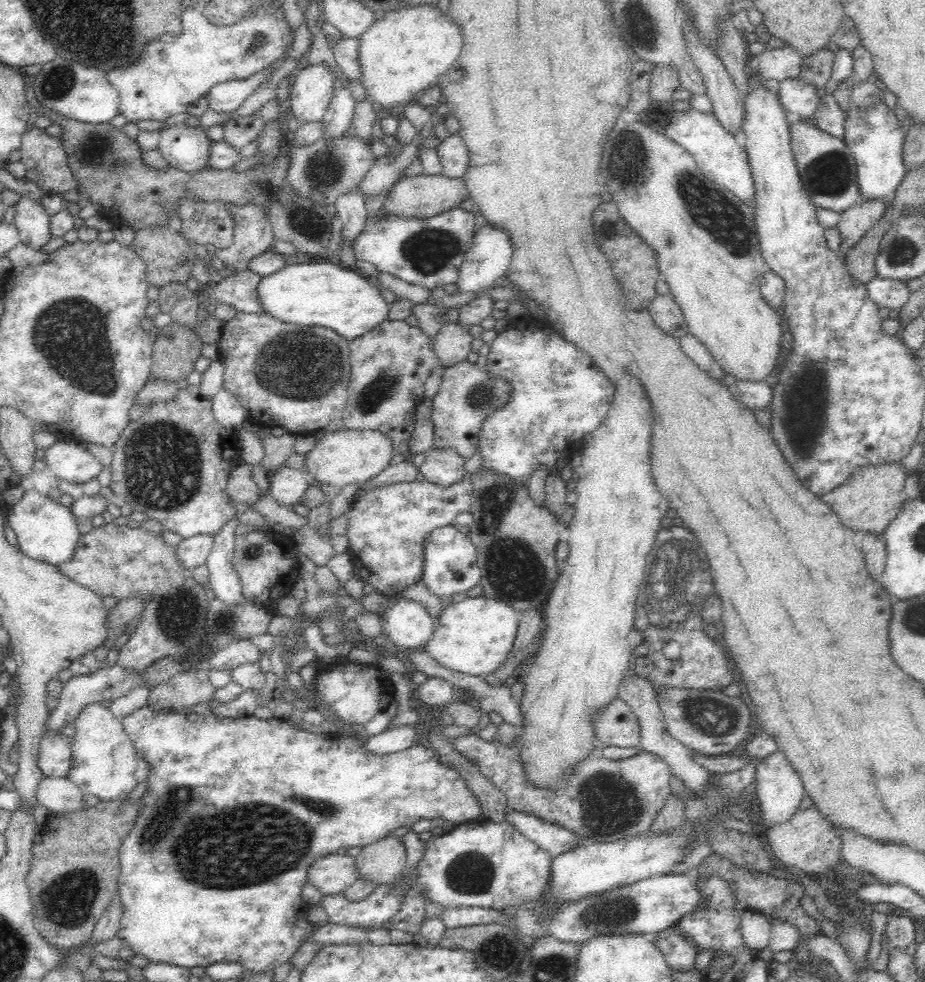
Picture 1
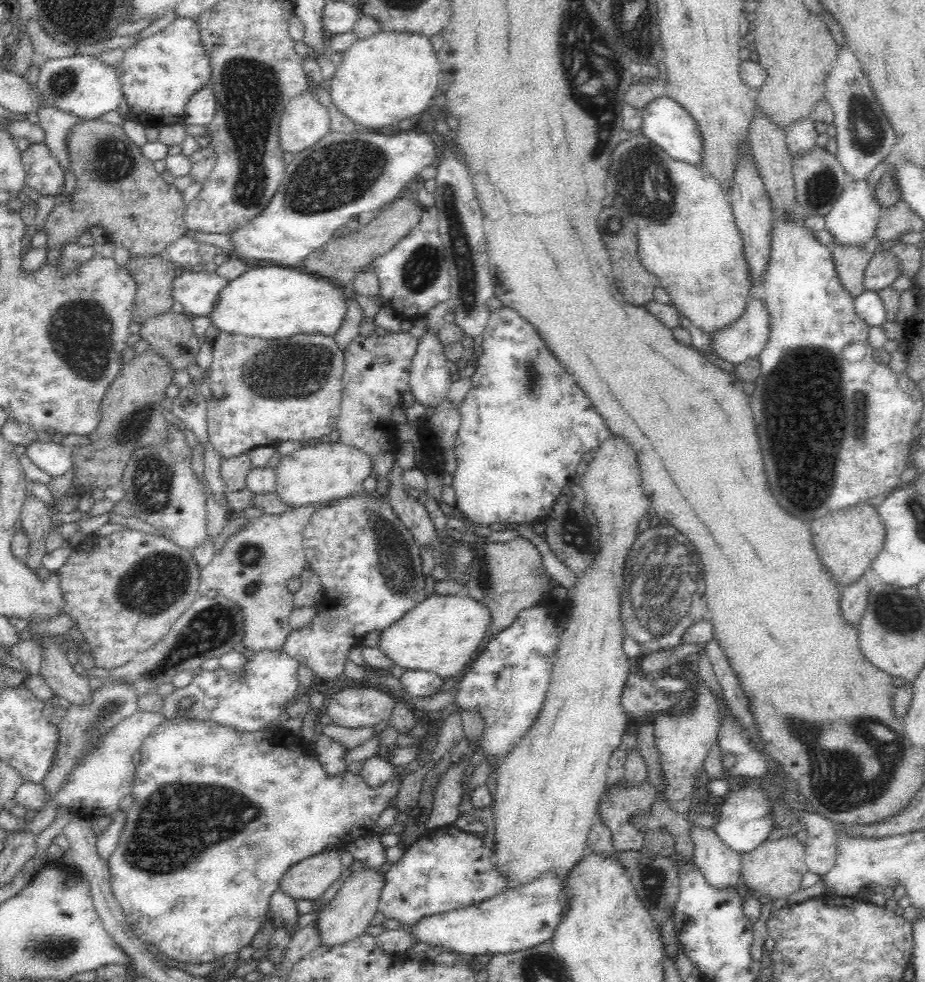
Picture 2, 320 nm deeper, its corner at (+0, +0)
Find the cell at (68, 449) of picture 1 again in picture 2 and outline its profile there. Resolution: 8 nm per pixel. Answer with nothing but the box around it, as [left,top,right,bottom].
[25,441,72,478]

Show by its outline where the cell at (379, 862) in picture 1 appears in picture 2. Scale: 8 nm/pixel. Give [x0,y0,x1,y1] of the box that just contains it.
[314,868,384,946]

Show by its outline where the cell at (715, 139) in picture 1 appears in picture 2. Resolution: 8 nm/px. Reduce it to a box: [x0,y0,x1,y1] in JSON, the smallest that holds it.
[641,95,702,165]

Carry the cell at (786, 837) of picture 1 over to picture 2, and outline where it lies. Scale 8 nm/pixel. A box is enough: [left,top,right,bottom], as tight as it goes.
[740,836,808,899]

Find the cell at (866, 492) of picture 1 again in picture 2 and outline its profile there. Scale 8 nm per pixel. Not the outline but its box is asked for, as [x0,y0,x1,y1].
[811,503,886,589]

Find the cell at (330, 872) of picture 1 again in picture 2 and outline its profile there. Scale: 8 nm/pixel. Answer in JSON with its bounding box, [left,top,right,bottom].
[279,851,343,901]

